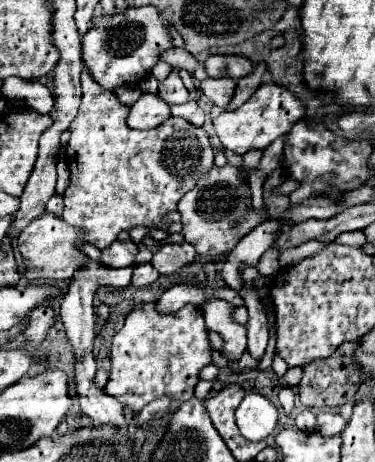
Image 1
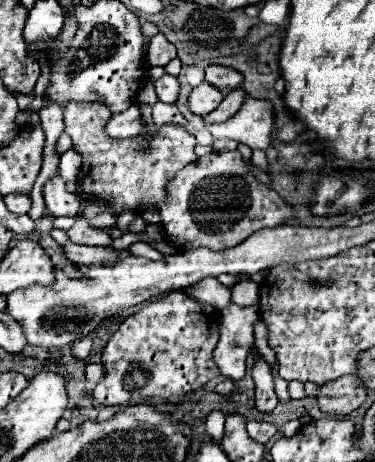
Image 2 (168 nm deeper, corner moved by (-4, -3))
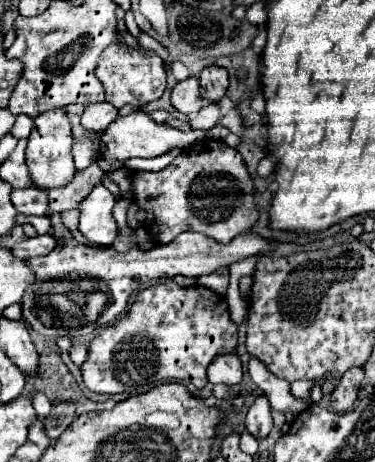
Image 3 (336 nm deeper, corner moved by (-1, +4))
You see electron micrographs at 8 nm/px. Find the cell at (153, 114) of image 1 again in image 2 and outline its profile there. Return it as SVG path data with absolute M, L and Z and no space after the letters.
M134 104L132 108L112 114L112 120L106 124L106 134L112 138L134 138L144 130L140 108Z

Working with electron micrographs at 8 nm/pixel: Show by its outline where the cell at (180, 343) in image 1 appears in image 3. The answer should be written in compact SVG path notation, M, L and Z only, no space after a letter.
M167 281L161 285L153 285L143 289L131 309L111 327L107 327L101 335L97 335L89 345L87 361L81 365L83 383L93 393L115 395L123 391L137 391L155 387L155 383L181 383L191 385L195 389L203 389L207 385L207 367L217 353L235 351L237 347L237 327L229 317L225 297L213 293L207 287L197 285L183 289L183 297L175 295L173 289L179 289L177 283Z

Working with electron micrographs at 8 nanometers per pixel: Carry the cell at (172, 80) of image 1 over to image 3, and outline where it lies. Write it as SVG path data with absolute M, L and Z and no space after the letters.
M111 45L101 55L101 61L97 65L97 77L101 77L107 89L107 101L113 103L117 109L127 103L131 103L133 107L141 107L163 95L165 81L167 81L167 69L165 69L165 63L155 53L147 57L147 51L139 53L137 49L131 49L129 45L127 47Z

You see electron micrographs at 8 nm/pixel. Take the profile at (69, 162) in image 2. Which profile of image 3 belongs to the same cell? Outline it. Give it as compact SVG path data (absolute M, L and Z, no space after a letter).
M79 141L73 143L73 161L77 169L85 169L89 167L99 155L99 147L93 145L93 141Z

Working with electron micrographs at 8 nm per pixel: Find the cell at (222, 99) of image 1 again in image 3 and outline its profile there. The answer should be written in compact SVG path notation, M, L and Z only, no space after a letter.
M189 77L181 83L175 85L173 93L171 93L171 103L177 111L189 115L189 113L197 113L203 107L203 93L201 93L201 85L197 77Z

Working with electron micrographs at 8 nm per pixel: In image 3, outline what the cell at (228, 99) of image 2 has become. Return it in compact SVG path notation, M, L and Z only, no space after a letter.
M207 103L199 113L195 113L189 123L193 129L211 129L217 121L219 121L219 109L221 105L219 103Z

